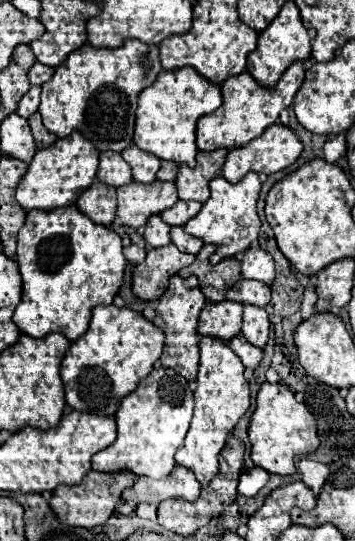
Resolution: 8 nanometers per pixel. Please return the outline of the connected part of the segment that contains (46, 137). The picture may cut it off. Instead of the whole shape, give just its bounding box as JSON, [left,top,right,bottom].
[29,112,57,148]

